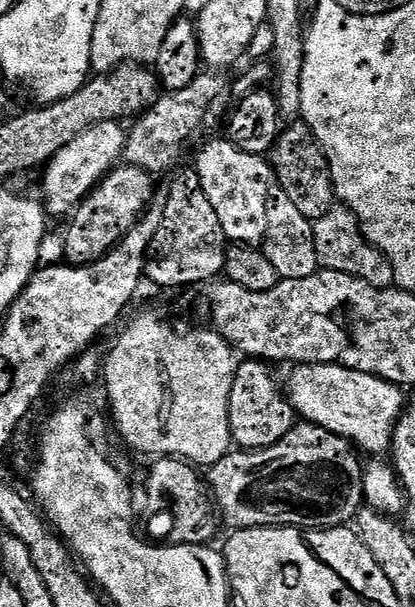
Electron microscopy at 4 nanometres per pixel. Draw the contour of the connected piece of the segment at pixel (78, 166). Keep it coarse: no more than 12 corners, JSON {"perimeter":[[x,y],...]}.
{"perimeter":[[88,128],[45,167],[52,205],[73,207],[106,177],[127,135]]}

